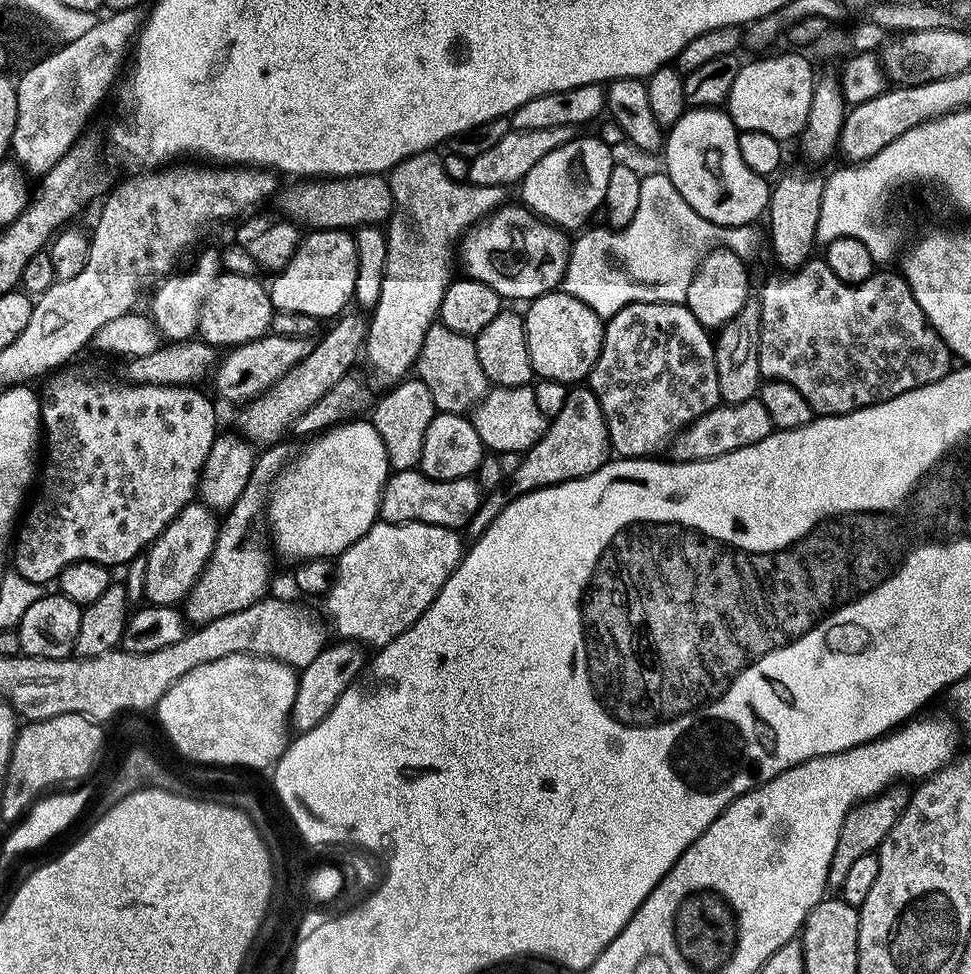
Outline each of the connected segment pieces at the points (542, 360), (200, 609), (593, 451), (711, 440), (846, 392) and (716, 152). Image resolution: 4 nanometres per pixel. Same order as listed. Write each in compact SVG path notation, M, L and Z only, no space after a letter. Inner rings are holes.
M563 290L542 294L537 300L531 301L527 308L528 312L523 313L523 320L533 373L541 380L557 380L569 386L583 381L602 350L605 321L586 302Z
M284 442L274 443L257 455L250 482L246 482L246 490L242 490L242 498L234 502L230 511L223 513L212 557L182 601L182 612L189 625L209 624L214 622L214 618L238 614L238 610L246 610L246 606L254 606L254 602L265 599L267 592L264 591L272 576L274 552L266 539L266 524L262 517L270 503L270 493L278 477L293 459L294 452L286 445Z
M587 386L569 387L562 410L549 419L542 438L523 453L521 466L512 476L507 477L507 495L512 498L524 496L527 492L549 488L551 484L564 484L568 480L589 476L607 464L609 459L608 427L602 406L598 406L598 398Z
M753 398L741 404L721 403L710 409L702 418L698 418L688 425L679 436L673 439L670 452L673 452L677 461L709 460L715 456L721 456L727 452L738 450L742 446L750 446L754 442L762 442L773 432L770 414L766 412L766 406L758 398Z
M809 258L800 268L789 271L787 274L770 277L761 286L760 296L758 296L761 312L758 366L760 367L761 377L764 380L790 382L790 386L794 386L794 390L798 390L798 394L802 394L802 398L806 398L806 402L810 402L813 413L817 417L821 417L845 416L851 412L857 412L863 408L881 404L890 398L898 398L910 390L918 390L922 386L938 382L943 376L953 371L954 363L952 364L952 360L954 361L954 353L952 349L938 334L936 327L926 318L922 306L918 306L918 302L914 298L910 286L904 281L903 275L899 271L884 271L888 270L873 271L872 276L863 280L861 284L847 284L842 282L842 278L838 278L838 274L834 274L834 270L830 270L830 266L823 258Z
M693 108L690 112L690 120L692 116L692 168L672 168L667 169L666 174L674 182L674 186L678 190L678 194L682 194L682 198L686 198L686 202L689 206L693 208L698 214L702 214L702 218L706 218L712 224L718 224L722 228L743 228L745 226L751 225L752 220L756 220L765 215L766 209L768 207L768 198L770 195L770 184L765 177L754 174L754 170L750 170L750 166L746 166L746 162L742 162L742 154L738 151L738 138L740 137L740 132L732 125L732 121L727 118L721 118L717 124L704 124L704 116L706 116L705 109L703 108Z

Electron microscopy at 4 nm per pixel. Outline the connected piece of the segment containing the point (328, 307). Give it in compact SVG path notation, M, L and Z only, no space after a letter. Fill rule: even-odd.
M334 228L309 231L288 265L271 280L272 307L277 313L308 314L321 322L327 321L327 316L339 317L353 303L356 294L355 239L347 231Z

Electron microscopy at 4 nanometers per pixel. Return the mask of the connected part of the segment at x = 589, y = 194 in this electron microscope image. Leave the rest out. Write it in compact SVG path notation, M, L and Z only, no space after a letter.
M577 135L576 139L566 142L566 146L550 150L550 154L546 154L546 158L542 158L542 162L538 162L530 174L526 174L518 188L519 199L535 216L542 217L558 228L583 229L589 223L588 215L603 205L606 182L610 179L614 163L612 154L613 149L595 135Z

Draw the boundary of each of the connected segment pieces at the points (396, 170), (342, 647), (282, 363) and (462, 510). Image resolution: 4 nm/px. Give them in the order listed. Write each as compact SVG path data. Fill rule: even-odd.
M435 151L419 152L398 162L387 177L392 192L392 215L386 221L386 270L382 278L382 294L368 321L368 340L363 355L376 376L387 382L399 382L413 371L423 339L432 324L437 323L442 298L453 279L454 253L458 241L473 224L479 224L505 203L505 189L485 184L469 184L450 178L444 169L444 161Z
M343 638L335 642L337 644L329 643L324 647L318 654L318 658L310 662L310 666L299 669L294 706L290 717L290 728L293 733L308 732L314 726L318 726L318 722L322 722L322 718L326 718L330 710L334 710L338 698L356 681L356 677L366 667L365 645Z
M269 334L261 336L258 340L237 344L225 355L228 356L225 360L223 357L215 365L216 392L222 399L229 400L230 403L237 404L237 406L243 406L264 392L269 392L275 384L279 384L280 379L291 368L298 366L298 362L302 362L309 356L312 346L311 339L279 334Z
M413 470L411 472L392 472L384 484L384 493L380 496L379 519L385 524L433 524L453 530L467 529L470 518L480 509L482 489L479 479L472 476L463 476L453 480L435 480L424 472Z

